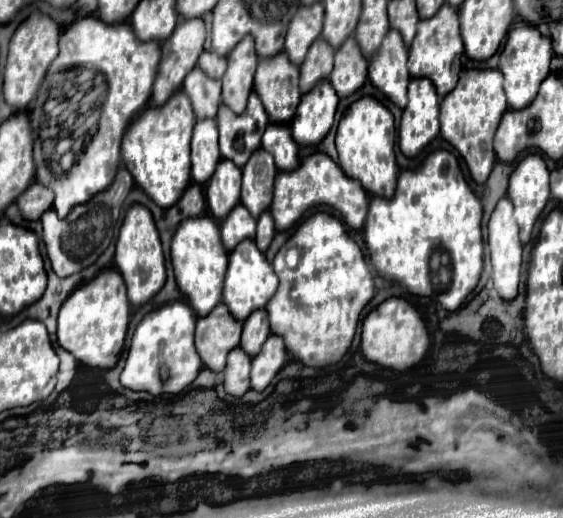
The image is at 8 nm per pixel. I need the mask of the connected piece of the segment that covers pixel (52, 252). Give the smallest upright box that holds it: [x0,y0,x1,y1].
[41,164,133,278]

